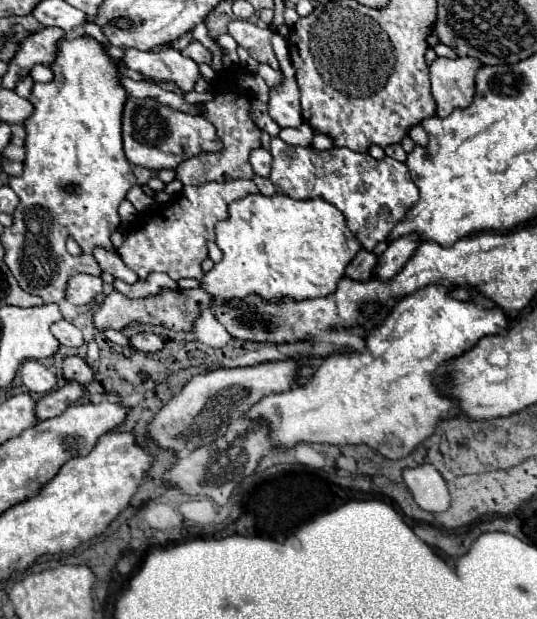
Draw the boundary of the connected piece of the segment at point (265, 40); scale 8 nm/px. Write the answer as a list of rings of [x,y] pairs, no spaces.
[[[236,19],[236,21],[232,21],[228,25],[228,33],[258,63],[268,63],[272,69],[280,69],[278,61],[276,61],[276,55],[272,51],[272,45],[270,45],[270,39],[272,39],[272,31],[270,29],[260,29],[254,23],[250,23],[250,21]]]

